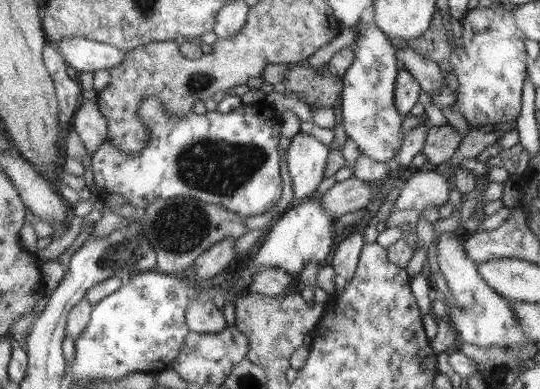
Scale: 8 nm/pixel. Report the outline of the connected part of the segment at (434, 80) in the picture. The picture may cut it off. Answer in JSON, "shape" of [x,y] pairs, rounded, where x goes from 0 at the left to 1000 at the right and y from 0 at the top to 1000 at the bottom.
{"shape":[[[750,116],[748,123],[737,123],[737,157],[780,221],[781,237],[806,244],[815,229],[826,221],[822,213],[822,188],[815,180],[815,167],[780,139],[767,134]]]}

